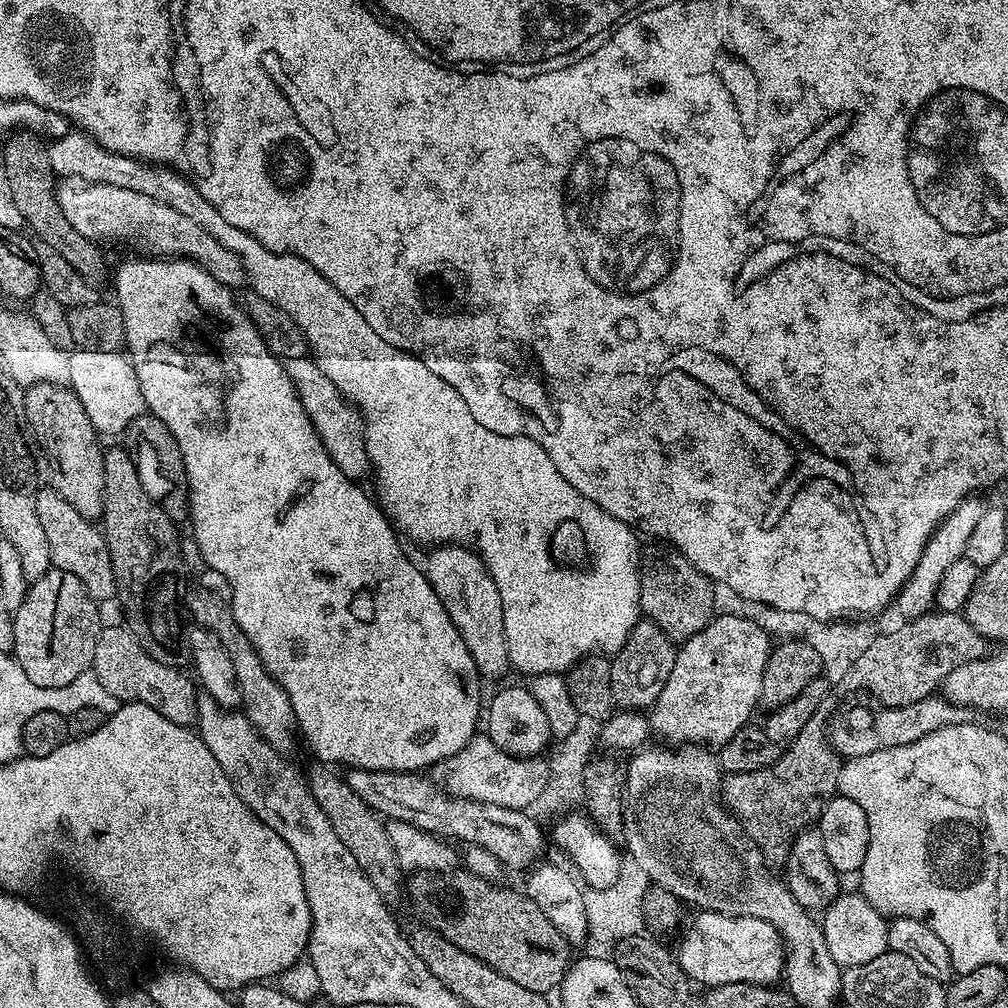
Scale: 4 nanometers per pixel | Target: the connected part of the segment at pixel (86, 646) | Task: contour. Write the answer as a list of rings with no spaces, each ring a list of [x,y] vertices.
[[[51,567],[42,578],[29,583],[22,606],[14,609],[11,653],[34,686],[61,688],[91,669],[94,646],[102,627],[96,608],[97,601],[90,598],[84,583],[66,570]]]

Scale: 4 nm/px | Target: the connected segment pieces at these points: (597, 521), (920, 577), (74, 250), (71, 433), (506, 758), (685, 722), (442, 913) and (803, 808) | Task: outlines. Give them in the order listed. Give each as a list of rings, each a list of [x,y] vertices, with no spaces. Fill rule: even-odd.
[[[208,224],[202,225],[202,230],[206,230],[206,234],[214,234],[214,238],[218,238],[218,242],[222,242],[222,246],[226,246],[226,250],[234,250],[234,254],[240,256],[251,291],[266,298],[266,302],[274,302],[274,306],[286,310],[290,314],[290,318],[294,318],[297,326],[304,331],[311,355],[322,370],[322,374],[326,374],[330,378],[330,382],[334,382],[334,386],[338,386],[340,393],[360,411],[360,415],[364,418],[364,445],[368,451],[368,463],[374,476],[376,472],[376,484],[380,487],[378,503],[384,509],[384,515],[405,537],[408,535],[412,540],[421,540],[422,543],[428,544],[427,546],[474,545],[475,551],[479,552],[481,558],[484,559],[489,574],[498,586],[498,594],[502,594],[502,614],[506,626],[509,665],[520,672],[529,672],[530,675],[536,676],[533,678],[532,684],[530,683],[530,691],[538,702],[538,706],[542,706],[542,714],[546,714],[546,722],[550,722],[552,736],[561,738],[570,734],[577,725],[580,712],[574,706],[574,701],[570,699],[570,686],[567,679],[561,674],[567,673],[568,669],[584,656],[619,652],[634,630],[634,626],[642,619],[640,610],[642,543],[640,544],[641,537],[636,529],[630,527],[626,522],[606,514],[606,510],[602,510],[597,504],[590,502],[590,498],[586,498],[578,490],[574,490],[574,486],[570,486],[570,482],[566,482],[566,478],[562,478],[562,474],[558,474],[558,466],[554,466],[554,462],[550,462],[550,454],[546,454],[546,450],[542,450],[542,446],[538,446],[538,442],[534,442],[528,436],[507,436],[497,432],[488,432],[486,426],[482,426],[474,418],[474,414],[470,414],[466,402],[459,400],[458,390],[454,390],[449,384],[441,384],[440,379],[433,376],[430,366],[426,366],[421,360],[410,358],[408,353],[400,348],[392,348],[390,342],[386,342],[386,338],[374,334],[370,322],[360,319],[360,315],[353,309],[350,298],[343,296],[326,278],[322,278],[322,274],[318,274],[318,270],[314,270],[314,266],[310,266],[310,262],[292,255],[291,252],[270,250],[266,246],[262,246],[262,242],[256,244],[246,242],[242,236],[236,236],[226,230],[218,230]]]
[[[976,494],[969,496],[936,527],[934,534],[928,539],[922,550],[922,558],[918,558],[918,566],[914,566],[910,578],[900,587],[900,593],[895,600],[888,605],[887,615],[897,616],[897,621],[907,622],[916,620],[919,616],[926,616],[933,611],[936,604],[936,591],[946,570],[950,570],[954,562],[961,560],[966,542],[970,542],[970,533],[978,527],[978,518],[982,518],[986,504],[985,501],[980,501],[980,498]]]
[[[16,130],[7,137],[4,144],[4,160],[2,166],[6,170],[6,182],[10,182],[10,194],[14,198],[14,206],[22,210],[22,218],[33,237],[40,236],[42,243],[48,247],[49,253],[66,258],[82,278],[99,282],[104,276],[104,256],[93,241],[87,240],[70,222],[66,222],[66,214],[62,212],[56,201],[54,173],[50,166],[48,149],[45,141],[32,132]]]
[[[33,384],[24,393],[24,409],[28,425],[32,427],[32,434],[36,437],[36,443],[44,454],[51,487],[55,488],[58,494],[62,494],[62,498],[66,498],[66,502],[70,502],[70,506],[74,506],[78,514],[93,522],[99,521],[104,515],[105,449],[100,448],[101,437],[90,422],[90,418],[86,416],[86,406],[78,402],[71,387],[63,384]]]
[[[477,734],[458,750],[458,754],[450,754],[450,758],[440,760],[430,768],[430,776],[445,792],[458,798],[466,798],[474,802],[486,802],[490,806],[503,808],[531,809],[536,799],[540,800],[546,790],[548,778],[548,762],[544,758],[521,758],[506,754],[491,740],[487,734]]]
[[[717,614],[712,621],[698,634],[683,641],[676,649],[674,670],[670,670],[670,678],[666,686],[662,686],[662,694],[658,694],[655,704],[650,709],[650,728],[661,736],[661,741],[672,746],[695,744],[697,746],[722,746],[738,734],[749,723],[752,711],[760,704],[762,690],[762,674],[766,670],[768,653],[774,647],[768,641],[764,628],[747,620],[744,616],[723,616]]]
[[[467,870],[452,871],[420,874],[413,879],[412,900],[424,919],[421,921],[510,982],[526,986],[526,990],[548,994],[551,988],[559,989],[574,953],[554,922],[523,891],[495,888],[495,883]]]
[[[815,712],[802,726],[802,734],[781,751],[770,768],[753,772],[733,772],[722,780],[724,807],[739,820],[744,832],[760,847],[769,861],[785,855],[797,832],[813,827],[822,810],[837,795],[841,757],[832,750],[826,735],[826,716]]]

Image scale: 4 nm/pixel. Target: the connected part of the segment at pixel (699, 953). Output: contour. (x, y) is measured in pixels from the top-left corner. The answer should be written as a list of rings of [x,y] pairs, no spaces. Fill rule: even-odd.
[[[701,911],[680,940],[678,963],[689,981],[713,988],[730,982],[775,985],[784,974],[784,941],[769,920]]]

